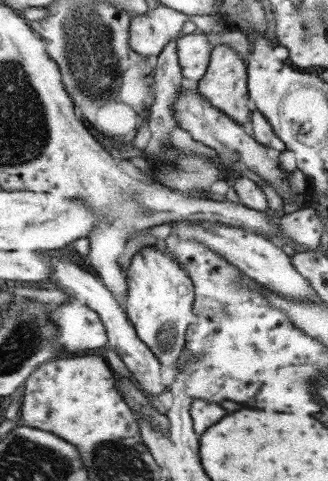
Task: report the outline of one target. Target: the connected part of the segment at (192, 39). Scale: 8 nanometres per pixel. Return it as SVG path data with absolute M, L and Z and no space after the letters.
M182 34L177 38L176 52L185 79L199 81L208 68L214 43L202 34Z

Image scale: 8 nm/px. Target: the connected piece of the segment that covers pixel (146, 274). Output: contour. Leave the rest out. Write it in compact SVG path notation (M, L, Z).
M146 246L133 256L125 271L127 276L127 303L124 305L129 321L134 325L138 338L154 353L154 356L164 366L175 366L185 346L185 334L191 323L192 304L194 302L194 285L186 270L178 263L166 256L159 247Z

